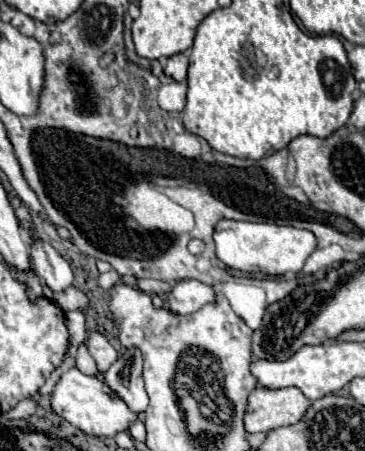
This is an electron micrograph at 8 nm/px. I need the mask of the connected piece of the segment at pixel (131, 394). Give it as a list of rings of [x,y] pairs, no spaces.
[[[127,349],[123,357],[119,357],[105,373],[103,383],[121,399],[127,403],[127,407],[133,413],[143,413],[147,409],[149,397],[143,387],[141,377],[143,359],[139,349]]]

